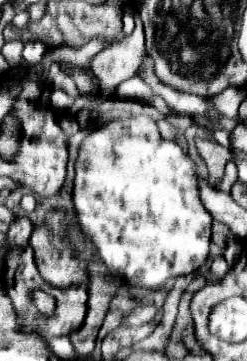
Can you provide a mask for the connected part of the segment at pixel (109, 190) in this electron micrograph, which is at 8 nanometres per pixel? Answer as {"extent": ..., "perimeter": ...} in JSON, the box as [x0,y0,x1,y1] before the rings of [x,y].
{"extent":[73,118,211,288],"perimeter":[[[100,118],[101,126],[91,132],[89,136],[83,140],[83,146],[79,150],[79,158],[75,162],[75,182],[73,182],[73,202],[75,202],[75,210],[77,210],[77,218],[79,224],[83,228],[83,232],[91,238],[91,242],[95,244],[101,260],[107,264],[107,268],[121,272],[127,280],[129,286],[141,286],[141,288],[161,288],[165,286],[169,280],[175,280],[179,276],[187,276],[199,268],[205,266],[207,258],[209,258],[209,248],[211,248],[211,214],[205,210],[201,196],[199,196],[199,174],[197,174],[197,166],[195,160],[189,156],[189,152],[185,148],[181,148],[179,144],[175,144],[173,140],[163,140],[160,133],[152,136],[140,133],[138,128],[129,128],[115,118]]]}

